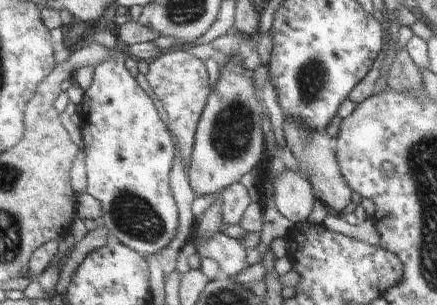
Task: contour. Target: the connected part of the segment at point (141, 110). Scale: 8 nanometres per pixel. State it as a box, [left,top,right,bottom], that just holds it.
[77,46,180,257]

